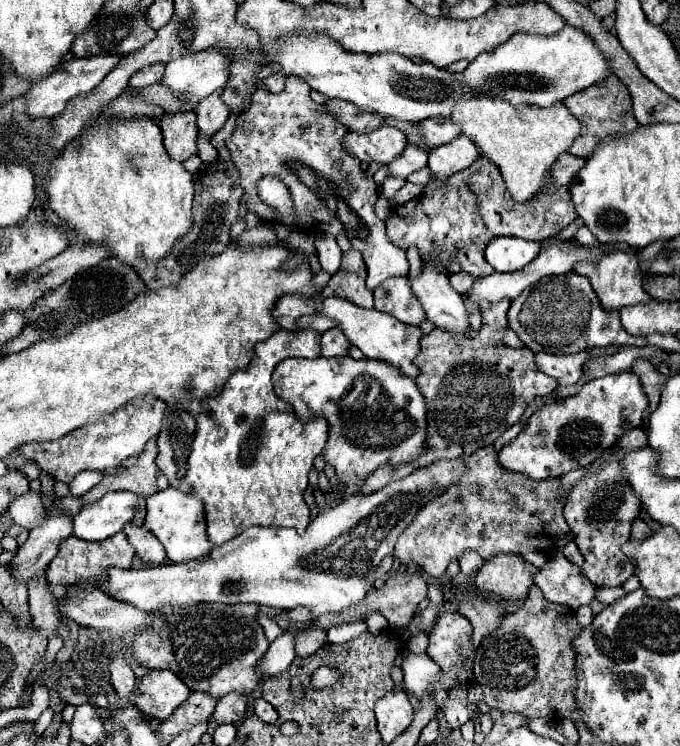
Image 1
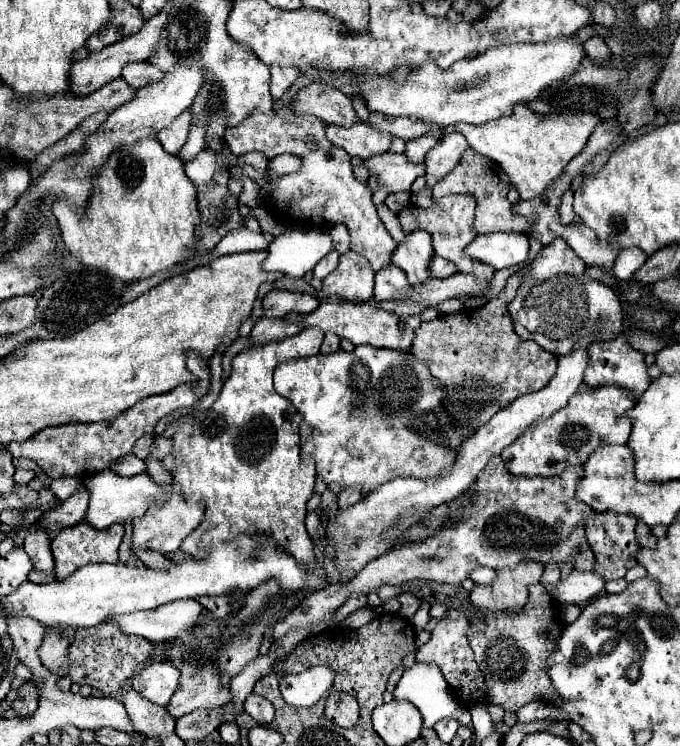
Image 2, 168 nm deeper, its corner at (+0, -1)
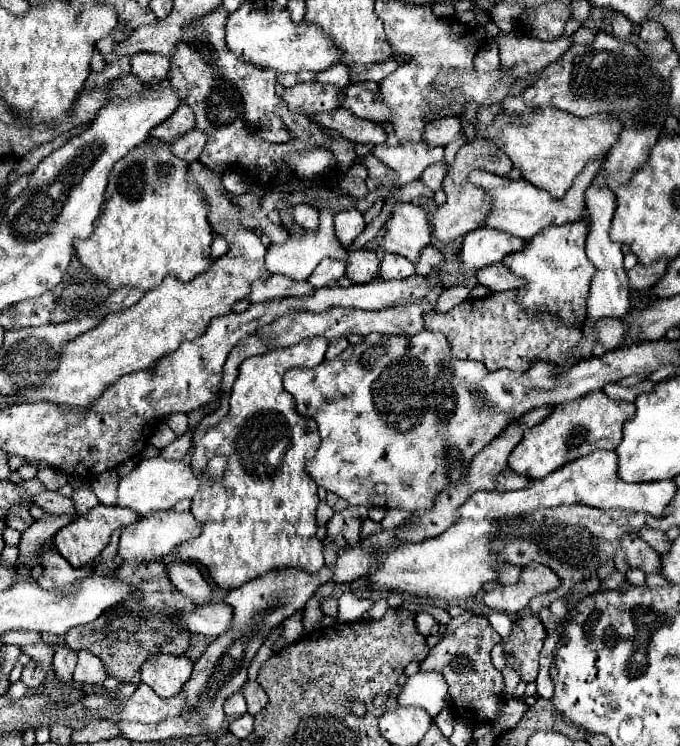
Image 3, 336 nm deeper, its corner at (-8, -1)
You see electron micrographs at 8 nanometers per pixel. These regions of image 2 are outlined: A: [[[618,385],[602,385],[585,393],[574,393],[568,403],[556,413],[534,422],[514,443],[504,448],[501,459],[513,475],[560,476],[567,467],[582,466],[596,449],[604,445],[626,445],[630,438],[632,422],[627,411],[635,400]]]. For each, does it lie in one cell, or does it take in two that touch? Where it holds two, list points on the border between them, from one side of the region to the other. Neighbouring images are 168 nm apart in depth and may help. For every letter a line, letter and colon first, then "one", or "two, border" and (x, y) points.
A: one

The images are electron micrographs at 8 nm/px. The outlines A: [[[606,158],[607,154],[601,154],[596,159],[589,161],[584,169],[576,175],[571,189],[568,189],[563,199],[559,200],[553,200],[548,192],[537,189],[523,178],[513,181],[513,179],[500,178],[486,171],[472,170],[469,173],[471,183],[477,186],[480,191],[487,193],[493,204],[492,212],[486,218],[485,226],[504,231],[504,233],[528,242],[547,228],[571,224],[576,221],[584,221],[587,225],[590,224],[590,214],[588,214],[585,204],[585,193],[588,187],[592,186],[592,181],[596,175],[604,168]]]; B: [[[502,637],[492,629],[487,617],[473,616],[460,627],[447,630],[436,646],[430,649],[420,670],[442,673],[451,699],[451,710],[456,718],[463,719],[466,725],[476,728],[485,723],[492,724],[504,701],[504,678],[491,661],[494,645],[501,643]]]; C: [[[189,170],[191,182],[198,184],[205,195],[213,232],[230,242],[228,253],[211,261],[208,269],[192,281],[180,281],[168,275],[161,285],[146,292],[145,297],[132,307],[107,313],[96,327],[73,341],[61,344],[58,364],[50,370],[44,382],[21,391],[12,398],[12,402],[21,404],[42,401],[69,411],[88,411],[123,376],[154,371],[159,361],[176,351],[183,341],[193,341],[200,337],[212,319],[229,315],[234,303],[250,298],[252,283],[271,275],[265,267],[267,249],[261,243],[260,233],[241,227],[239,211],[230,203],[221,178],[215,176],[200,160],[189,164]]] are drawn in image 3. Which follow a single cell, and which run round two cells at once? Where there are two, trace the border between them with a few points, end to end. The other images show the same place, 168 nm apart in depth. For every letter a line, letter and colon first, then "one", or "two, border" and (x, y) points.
A: one
B: one
C: one

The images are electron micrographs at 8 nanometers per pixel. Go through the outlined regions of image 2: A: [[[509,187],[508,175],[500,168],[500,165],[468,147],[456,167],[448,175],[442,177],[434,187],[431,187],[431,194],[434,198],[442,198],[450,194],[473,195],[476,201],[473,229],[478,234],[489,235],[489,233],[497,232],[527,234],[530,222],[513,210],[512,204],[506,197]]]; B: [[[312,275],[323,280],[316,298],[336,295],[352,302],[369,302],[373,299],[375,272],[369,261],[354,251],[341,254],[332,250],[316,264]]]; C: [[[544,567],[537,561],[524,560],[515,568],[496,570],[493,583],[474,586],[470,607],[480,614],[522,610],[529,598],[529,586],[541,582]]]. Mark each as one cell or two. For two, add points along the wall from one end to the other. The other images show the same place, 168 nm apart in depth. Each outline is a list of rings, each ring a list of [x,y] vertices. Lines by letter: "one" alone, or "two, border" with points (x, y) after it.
A: one
B: two, border (341, 254), (333, 270), (322, 279)
C: one

